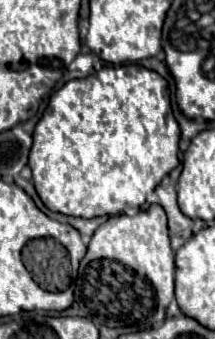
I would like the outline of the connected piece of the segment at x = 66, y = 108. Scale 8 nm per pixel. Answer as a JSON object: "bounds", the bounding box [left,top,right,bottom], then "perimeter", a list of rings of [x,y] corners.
{"bounds":[30,64,180,218],"perimeter":[[[140,64],[104,66],[100,72],[66,82],[52,94],[48,108],[34,128],[34,144],[30,150],[32,182],[52,212],[80,218],[96,218],[124,212],[130,206],[142,206],[146,196],[168,176],[178,162],[180,128],[172,114],[168,82],[154,70]]]}

